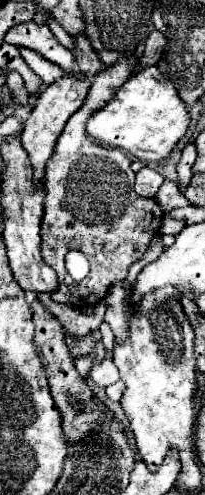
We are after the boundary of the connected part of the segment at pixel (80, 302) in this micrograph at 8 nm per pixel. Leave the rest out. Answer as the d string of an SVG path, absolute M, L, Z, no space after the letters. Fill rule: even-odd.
M129 55L93 77L87 101L67 121L57 139L53 157L47 161L43 179L47 195L41 223L41 255L43 261L57 271L59 278L59 286L51 293L51 298L77 309L97 305L115 283L127 277L129 267L143 257L151 237L157 235L163 221L157 201L145 199L133 191L135 173L129 167L129 157L121 151L109 151L97 145L85 131L87 119L115 97L135 69L137 55ZM69 251L81 251L91 263L91 271L83 281L73 281L65 269L63 259Z

